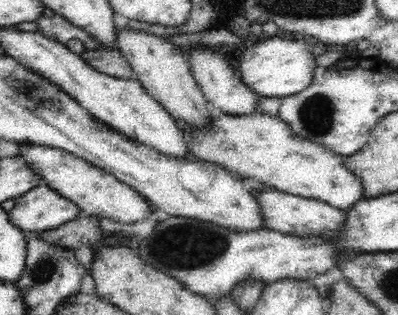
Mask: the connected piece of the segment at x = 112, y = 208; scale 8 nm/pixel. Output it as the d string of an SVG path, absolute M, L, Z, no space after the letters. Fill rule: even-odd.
M20 145L18 154L22 154L42 174L43 183L76 202L84 213L98 216L106 223L142 223L154 213L146 197L136 192L132 186L82 158L71 156L60 149L44 148L42 145Z

